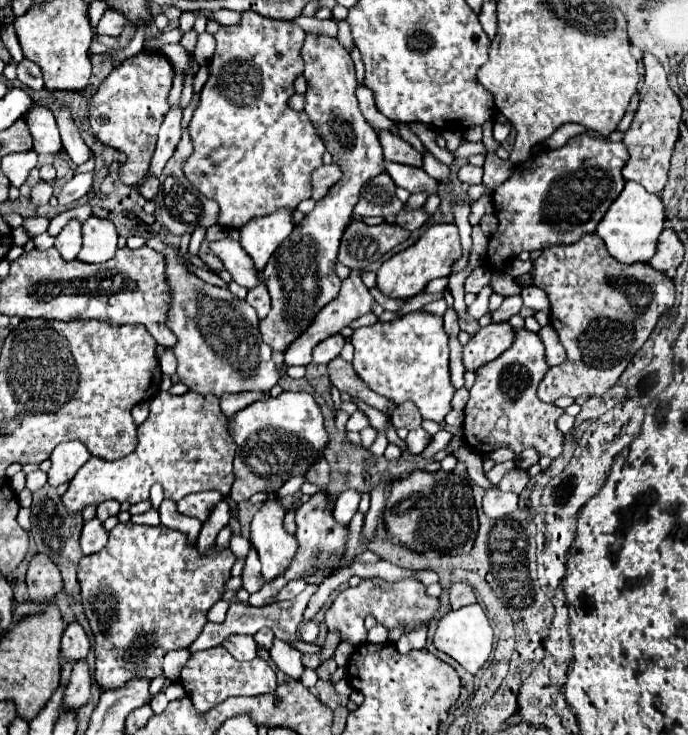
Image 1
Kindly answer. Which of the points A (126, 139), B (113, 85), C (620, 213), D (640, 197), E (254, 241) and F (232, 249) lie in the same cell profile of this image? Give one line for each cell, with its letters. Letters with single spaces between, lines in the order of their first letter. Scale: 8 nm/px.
A B
C D
E
F

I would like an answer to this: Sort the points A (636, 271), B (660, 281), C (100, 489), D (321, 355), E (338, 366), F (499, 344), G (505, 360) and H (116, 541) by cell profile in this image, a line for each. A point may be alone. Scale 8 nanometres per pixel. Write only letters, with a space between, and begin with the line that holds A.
A B
C
D
E
F
G
H

